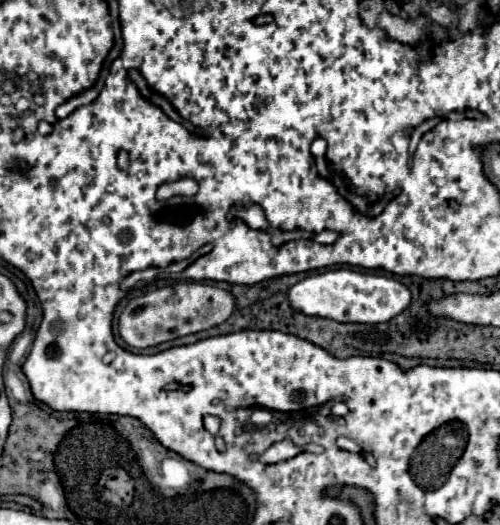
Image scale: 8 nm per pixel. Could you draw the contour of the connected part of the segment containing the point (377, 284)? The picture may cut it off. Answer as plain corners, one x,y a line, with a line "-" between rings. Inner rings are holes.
351,268
313,274
291,286
287,296
291,306
303,314
331,318
337,322
361,322
361,324
389,322
391,318
401,314
411,302
411,292
399,280
379,274
363,274

